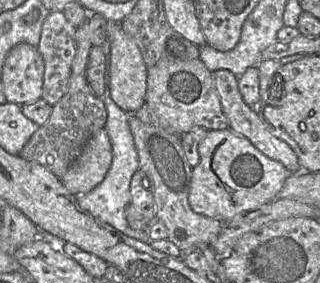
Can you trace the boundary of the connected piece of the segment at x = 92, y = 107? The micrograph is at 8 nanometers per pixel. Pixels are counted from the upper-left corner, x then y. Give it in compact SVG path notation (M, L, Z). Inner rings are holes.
M89 18L76 30L76 55L72 63L71 76L64 96L52 107L48 121L24 145L19 156L36 162L51 171L60 180L78 158L88 140L100 129L105 128L107 110L103 98L92 92L87 81L87 66L92 48Z

